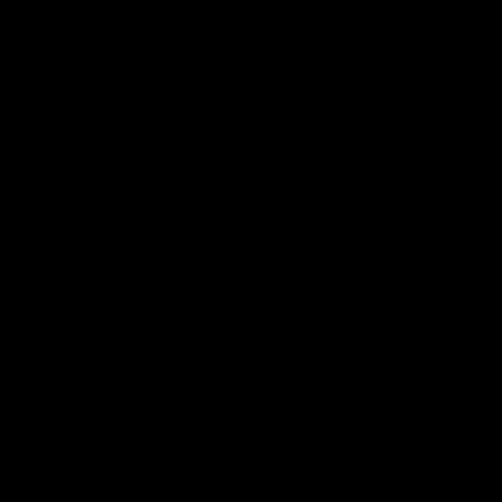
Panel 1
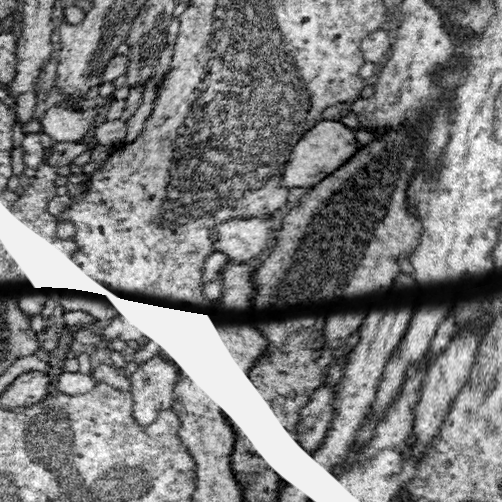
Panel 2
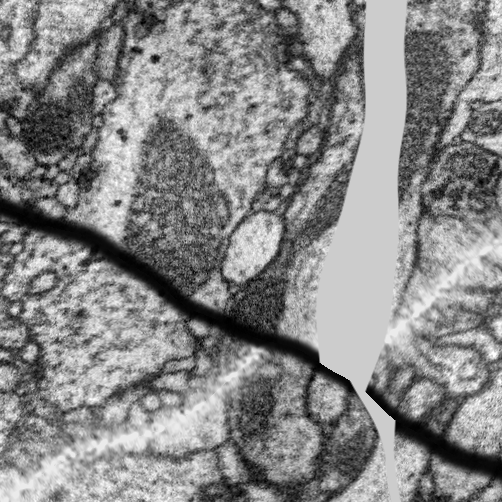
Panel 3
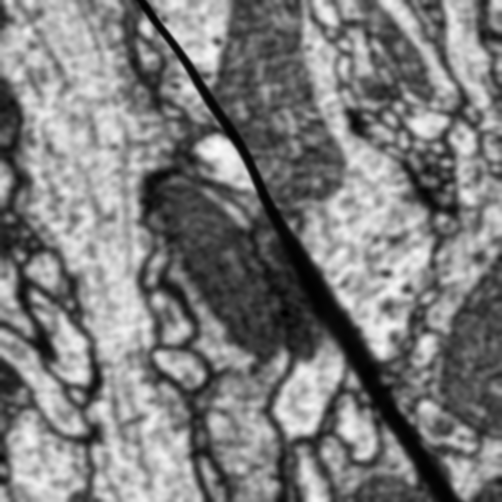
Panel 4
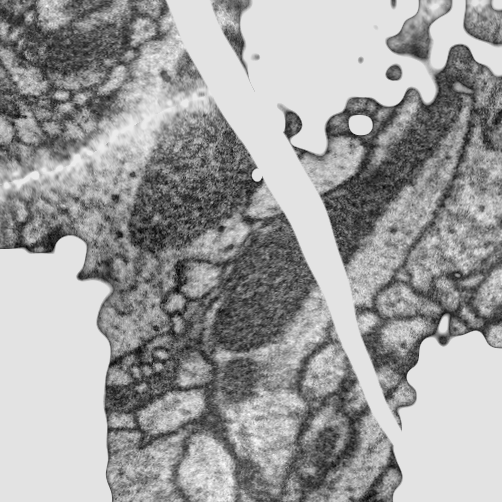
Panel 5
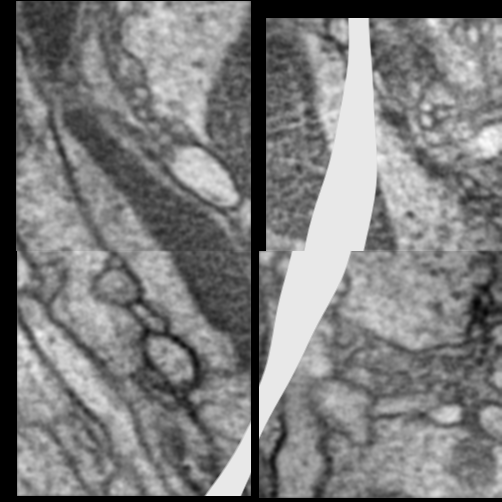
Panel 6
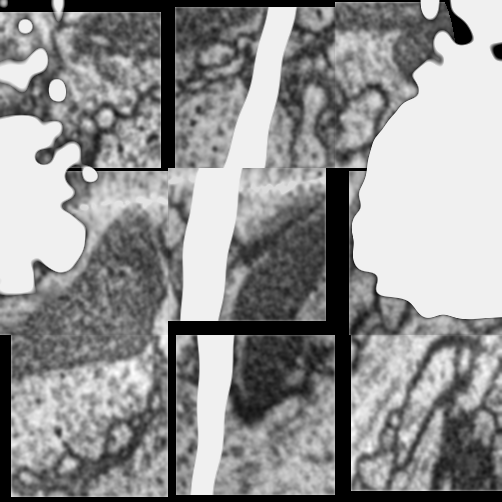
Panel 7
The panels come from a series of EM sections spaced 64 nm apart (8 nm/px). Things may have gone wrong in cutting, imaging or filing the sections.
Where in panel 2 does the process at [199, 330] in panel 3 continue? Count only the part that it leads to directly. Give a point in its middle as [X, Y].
[213, 268]

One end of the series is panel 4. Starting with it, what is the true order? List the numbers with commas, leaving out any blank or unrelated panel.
4, 7, 2, 6, 5, 3

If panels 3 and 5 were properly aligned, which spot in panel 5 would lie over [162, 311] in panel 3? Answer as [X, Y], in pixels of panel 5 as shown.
[145, 289]

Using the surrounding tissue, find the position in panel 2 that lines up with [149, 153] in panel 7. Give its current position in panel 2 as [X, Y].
[122, 247]

